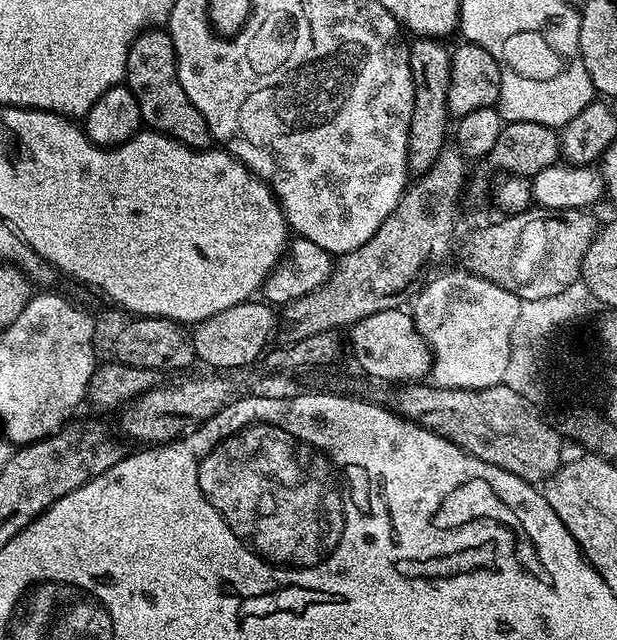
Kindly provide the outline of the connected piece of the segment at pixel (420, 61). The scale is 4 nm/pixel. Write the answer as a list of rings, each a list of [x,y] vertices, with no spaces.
[[[418,38],[417,40],[411,41],[409,43],[410,48],[410,67],[414,73],[414,107],[412,108],[412,124],[410,125],[410,131],[408,132],[408,160],[406,161],[409,173],[411,175],[417,176],[423,174],[428,167],[436,160],[436,156],[440,156],[440,152],[447,147],[448,142],[446,142],[446,129],[451,129],[452,126],[452,115],[450,109],[447,108],[448,104],[448,84],[450,83],[450,56],[451,51],[446,50],[447,43],[442,40],[435,40],[432,38]]]

